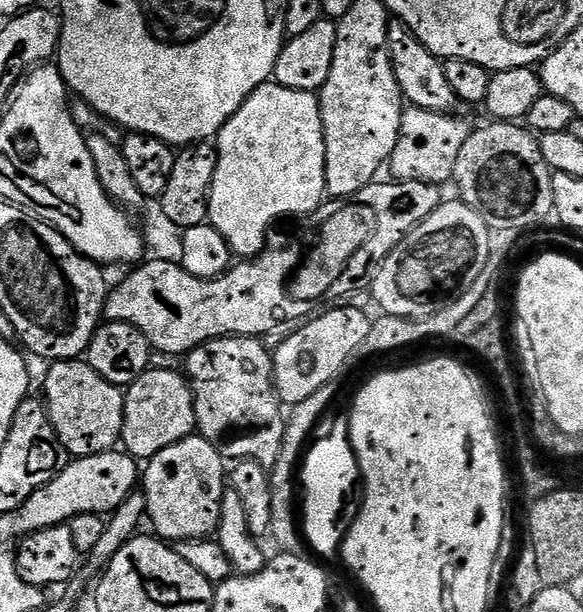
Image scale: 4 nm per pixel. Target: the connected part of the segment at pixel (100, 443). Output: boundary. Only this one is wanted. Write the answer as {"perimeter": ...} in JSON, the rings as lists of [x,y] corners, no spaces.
{"perimeter":[[[84,358],[58,360],[49,368],[52,369],[44,380],[43,399],[65,453],[77,457],[113,451],[124,425],[124,392],[117,385],[106,382]]]}

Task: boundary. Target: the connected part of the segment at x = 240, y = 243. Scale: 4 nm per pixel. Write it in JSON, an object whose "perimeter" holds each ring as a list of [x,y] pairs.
{"perimeter":[[[275,82],[258,86],[258,90],[254,90],[254,94],[250,94],[250,98],[246,98],[246,102],[242,102],[242,106],[226,122],[226,126],[222,126],[222,130],[214,137],[214,143],[220,153],[218,154],[218,170],[214,170],[214,182],[212,183],[210,198],[208,199],[208,220],[218,230],[218,234],[222,234],[222,238],[230,245],[233,253],[235,253],[237,257],[255,258],[259,256],[268,243],[269,233],[271,233],[274,228],[272,223],[274,223],[275,220],[280,220],[283,216],[288,215],[307,218],[311,216],[321,204],[325,203],[326,142],[324,141],[322,118],[320,117],[320,101],[317,93],[290,90],[286,86]]]}

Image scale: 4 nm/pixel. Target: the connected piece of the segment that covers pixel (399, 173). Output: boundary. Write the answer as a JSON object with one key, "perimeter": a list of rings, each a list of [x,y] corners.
{"perimeter":[[[405,107],[398,146],[394,146],[394,154],[386,165],[387,171],[392,171],[391,179],[417,180],[423,184],[437,186],[449,183],[454,174],[454,166],[458,162],[458,154],[466,143],[469,131],[470,125],[464,120],[459,120],[456,114]]]}

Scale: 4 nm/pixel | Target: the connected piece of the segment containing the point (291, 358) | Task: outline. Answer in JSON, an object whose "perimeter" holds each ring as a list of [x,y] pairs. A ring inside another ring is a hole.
{"perimeter":[[[332,306],[325,312],[328,312],[325,316],[317,315],[301,323],[292,330],[297,332],[290,333],[274,348],[276,393],[285,405],[304,404],[306,398],[329,387],[332,379],[347,366],[348,359],[359,353],[362,342],[366,342],[366,334],[370,334],[373,317],[367,311],[349,306]]]}

